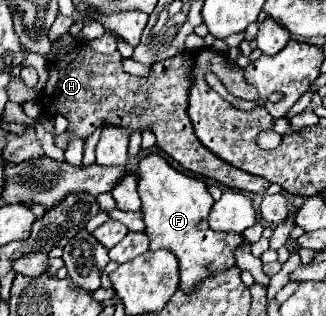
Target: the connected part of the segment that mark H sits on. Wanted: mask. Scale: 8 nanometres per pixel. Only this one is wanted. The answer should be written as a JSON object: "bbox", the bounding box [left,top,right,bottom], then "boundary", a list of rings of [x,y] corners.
{"bbox":[39,43,271,193],"boundary":[[[87,43],[77,45],[71,53],[61,55],[57,61],[49,65],[49,79],[39,93],[39,103],[43,107],[43,115],[55,117],[63,115],[69,125],[63,135],[57,135],[53,143],[59,149],[67,149],[71,137],[87,139],[97,127],[123,127],[131,135],[133,131],[149,129],[155,135],[155,145],[173,157],[181,167],[195,175],[203,175],[209,179],[219,181],[225,187],[251,191],[251,193],[265,193],[271,185],[267,179],[249,175],[219,157],[215,157],[209,149],[201,145],[195,137],[193,127],[187,115],[187,97],[191,87],[191,67],[193,59],[189,53],[179,53],[173,59],[159,61],[151,67],[151,75],[147,79],[133,77],[123,71],[121,55],[115,51],[111,55],[93,53]]]}

